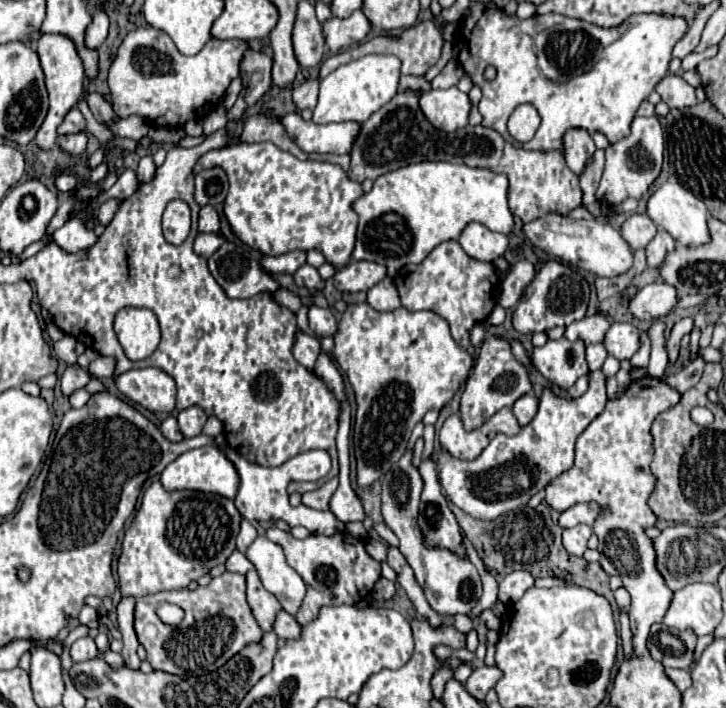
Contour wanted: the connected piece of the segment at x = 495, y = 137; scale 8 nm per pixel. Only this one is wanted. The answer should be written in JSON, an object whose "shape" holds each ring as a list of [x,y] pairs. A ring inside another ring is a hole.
{"shape":[[[400,90],[386,106],[376,110],[366,122],[360,124],[360,132],[352,146],[352,162],[350,162],[350,178],[362,182],[366,178],[376,180],[378,176],[392,172],[396,168],[426,162],[426,160],[442,160],[456,162],[466,166],[488,168],[492,172],[504,172],[508,176],[508,206],[514,216],[522,222],[536,220],[546,216],[548,212],[556,212],[566,216],[574,208],[582,206],[582,190],[576,174],[566,166],[562,154],[558,150],[536,152],[522,150],[508,144],[496,130],[484,126],[464,126],[454,134],[446,134],[434,128],[418,106],[418,98],[422,92],[418,90]]]}

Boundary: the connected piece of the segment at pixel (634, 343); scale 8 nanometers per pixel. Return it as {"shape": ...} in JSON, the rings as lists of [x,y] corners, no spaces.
{"shape":[[[612,322],[604,336],[604,346],[608,354],[612,354],[618,360],[632,358],[632,354],[640,346],[638,328],[632,324],[624,324],[624,322]]]}

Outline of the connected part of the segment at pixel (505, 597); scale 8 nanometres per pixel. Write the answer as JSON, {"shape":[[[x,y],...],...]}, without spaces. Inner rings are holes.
{"shape":[[[510,572],[500,580],[500,590],[498,590],[498,600],[502,604],[512,604],[518,598],[522,598],[522,594],[534,586],[534,578],[528,572]]]}

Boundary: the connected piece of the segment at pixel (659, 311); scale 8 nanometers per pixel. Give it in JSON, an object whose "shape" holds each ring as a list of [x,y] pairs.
{"shape":[[[654,282],[638,290],[630,302],[628,310],[642,320],[658,320],[664,318],[676,306],[676,290],[670,284]]]}

